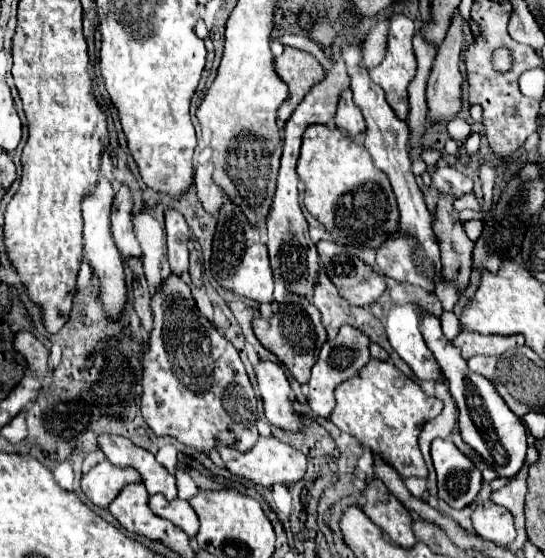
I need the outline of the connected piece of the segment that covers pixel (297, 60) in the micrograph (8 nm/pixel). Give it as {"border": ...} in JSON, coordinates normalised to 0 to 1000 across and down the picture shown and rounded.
{"border":[[[523,82],[523,93],[505,104],[505,122],[508,136],[530,154],[530,176],[508,197],[508,211],[527,215],[556,179],[560,165],[596,140],[596,122],[578,100],[534,82]]]}

